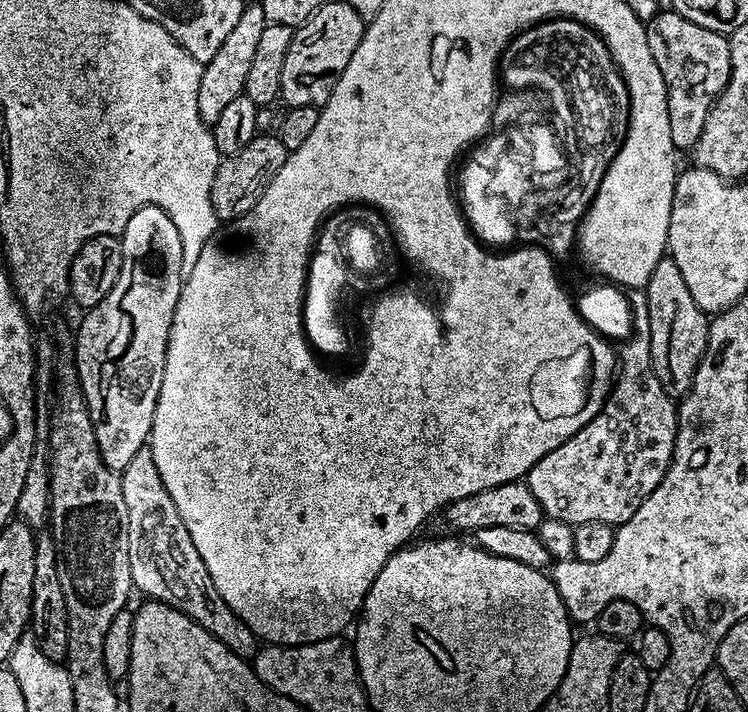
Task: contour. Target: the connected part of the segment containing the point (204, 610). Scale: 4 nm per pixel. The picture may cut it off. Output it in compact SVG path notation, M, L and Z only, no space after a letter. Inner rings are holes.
M151 447L138 450L119 477L122 499L126 501L133 589L137 593L145 592L148 600L157 600L159 604L186 614L198 622L198 626L214 634L226 650L251 661L258 651L258 637L246 622L242 622L242 618L238 618L238 614L234 614L234 610L230 610L230 606L226 606L222 594L218 594L218 586L214 586L214 578L210 578L202 554L198 554L194 547L190 530L186 530L186 522L182 522L174 498L170 498L162 482L162 474L158 474Z

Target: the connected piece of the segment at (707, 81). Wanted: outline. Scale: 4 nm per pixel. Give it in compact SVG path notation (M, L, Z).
M661 10L653 20L647 21L646 42L650 42L650 54L654 54L654 62L658 62L666 86L672 147L695 149L706 118L716 99L724 93L732 73L729 37L706 30L706 26L698 26L698 22L690 22L677 12Z

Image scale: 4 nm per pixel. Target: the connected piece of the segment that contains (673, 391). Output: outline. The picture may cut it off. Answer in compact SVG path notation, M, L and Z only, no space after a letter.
M665 258L654 266L654 274L650 274L642 291L646 294L646 302L650 310L650 354L654 374L658 374L658 382L662 382L662 390L679 402L690 390L698 364L702 362L706 342L708 341L709 313L703 312L694 302L686 281L682 278L682 270L670 259Z

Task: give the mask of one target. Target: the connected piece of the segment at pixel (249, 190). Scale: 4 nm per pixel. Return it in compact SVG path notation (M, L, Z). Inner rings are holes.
M258 134L238 154L225 156L214 174L214 186L210 186L210 202L214 206L217 221L231 222L242 218L262 198L266 186L282 170L289 152L274 134Z

